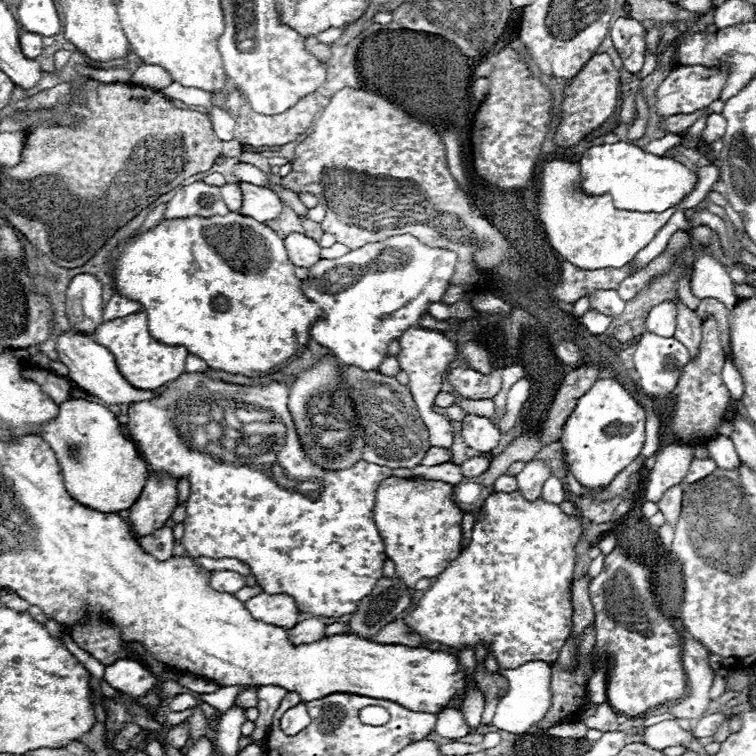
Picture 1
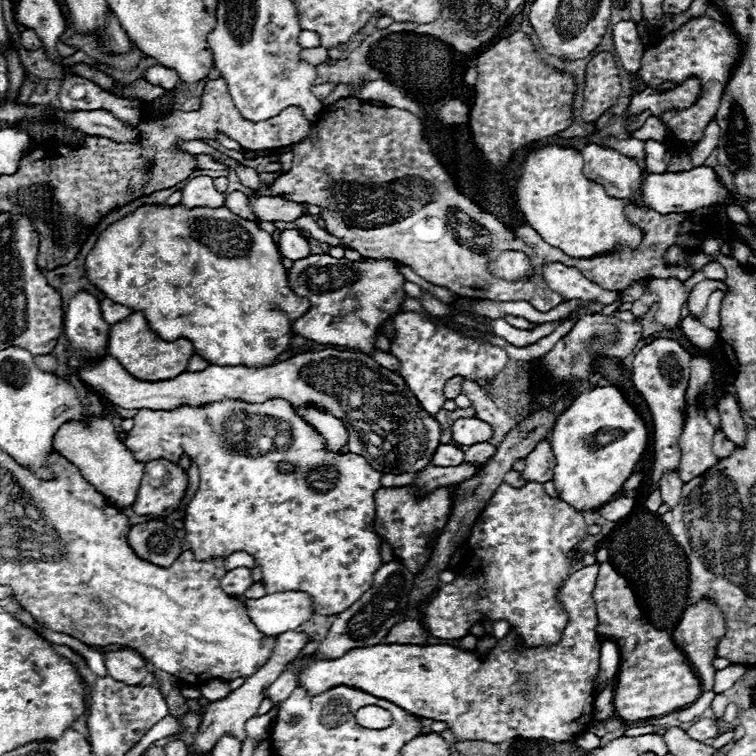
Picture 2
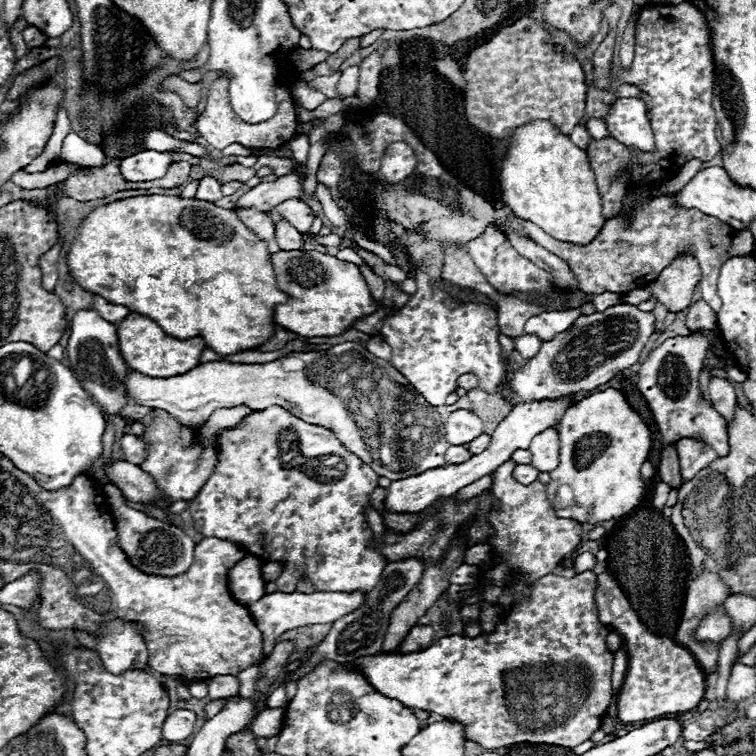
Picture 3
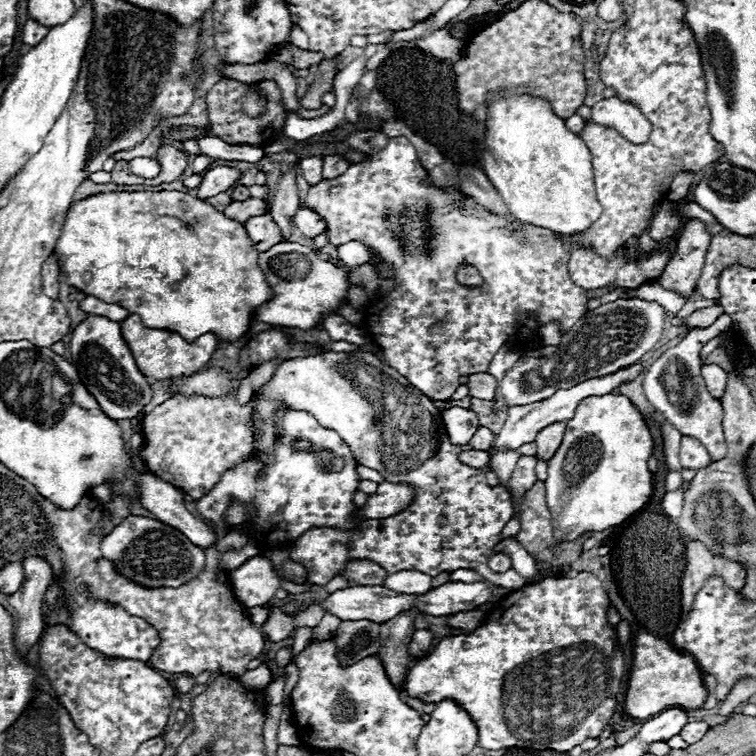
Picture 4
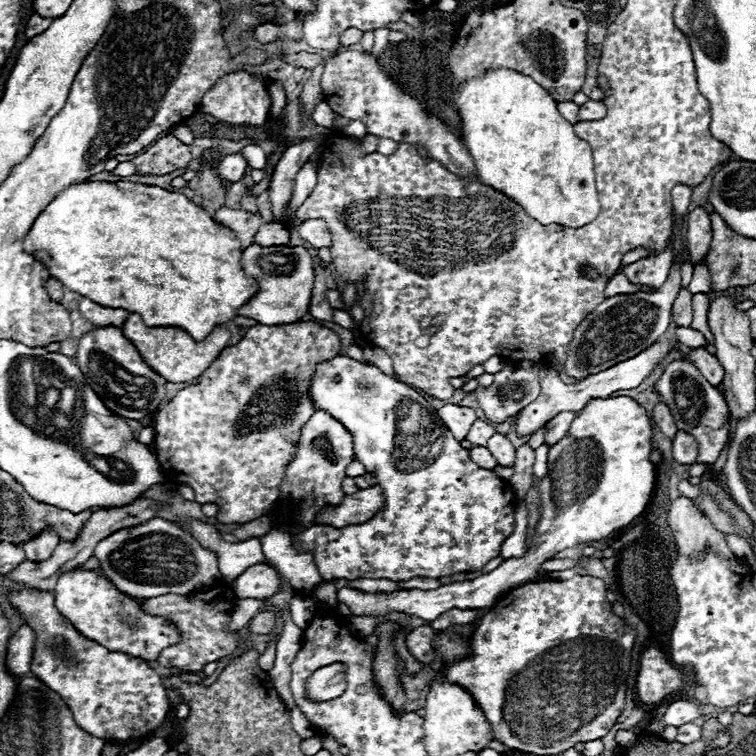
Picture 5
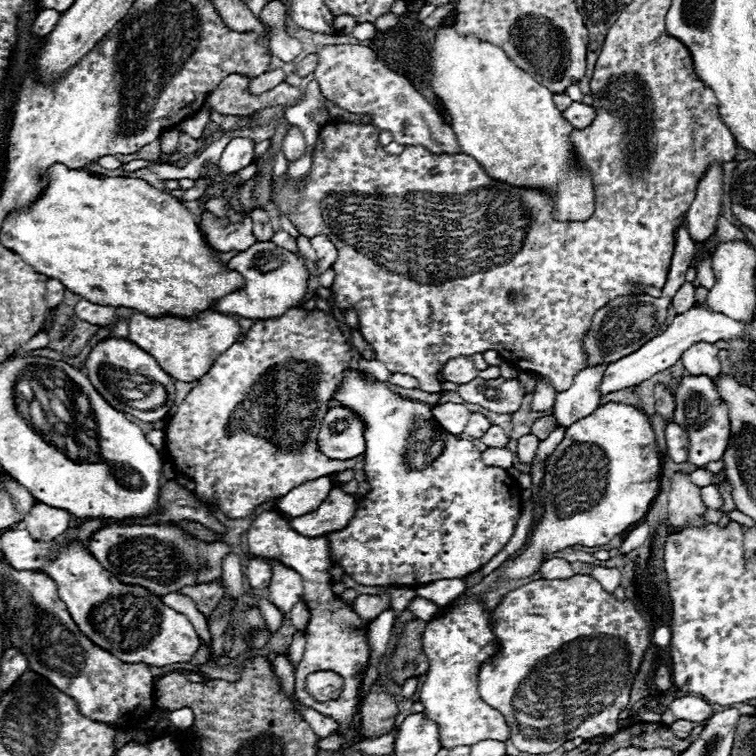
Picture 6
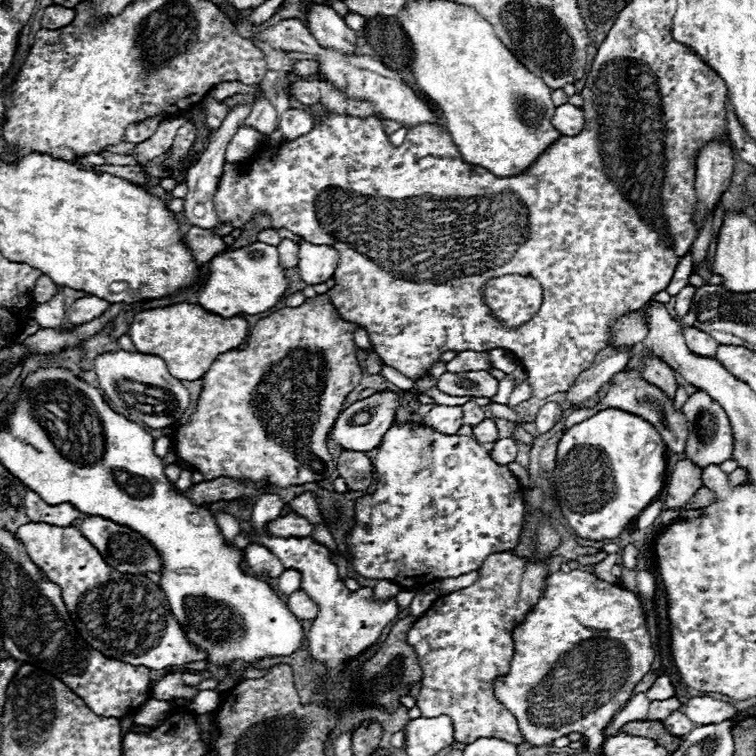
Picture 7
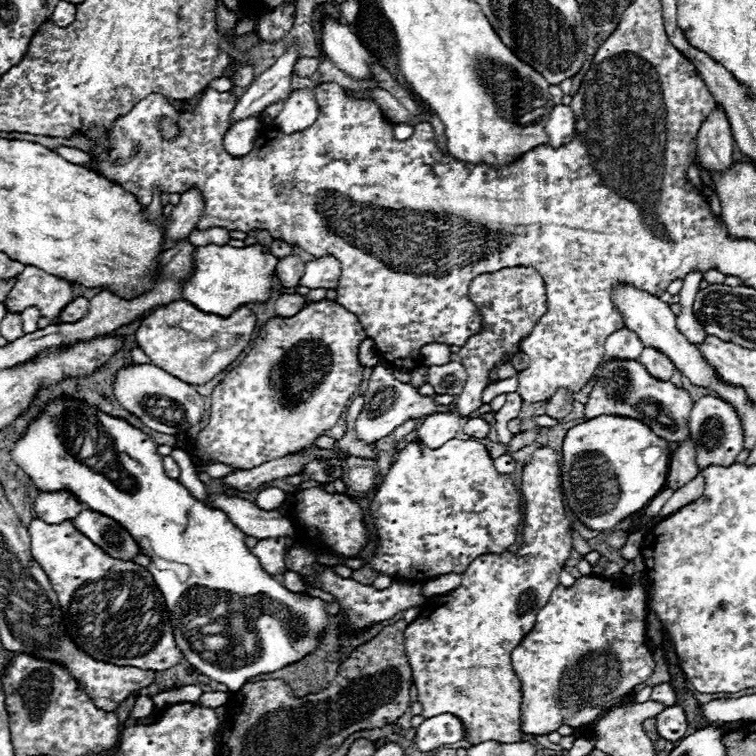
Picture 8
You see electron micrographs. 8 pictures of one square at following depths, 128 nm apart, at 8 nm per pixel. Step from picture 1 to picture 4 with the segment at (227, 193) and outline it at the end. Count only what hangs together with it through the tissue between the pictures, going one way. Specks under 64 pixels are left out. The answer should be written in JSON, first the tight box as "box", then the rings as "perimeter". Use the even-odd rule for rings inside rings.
{"box":[246,214,282,252],"perimeter":[[[262,214],[262,216],[252,216],[246,220],[246,230],[254,242],[254,246],[260,252],[270,250],[274,244],[282,242],[280,230],[276,226],[276,222],[272,220],[270,214]]]}

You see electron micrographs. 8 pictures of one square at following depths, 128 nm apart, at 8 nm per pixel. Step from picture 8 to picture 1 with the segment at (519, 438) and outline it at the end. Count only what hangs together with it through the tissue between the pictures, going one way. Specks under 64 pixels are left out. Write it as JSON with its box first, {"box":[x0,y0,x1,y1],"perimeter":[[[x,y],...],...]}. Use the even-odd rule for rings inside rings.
{"box":[420,448,452,466],"perimeter":[[[428,448],[420,466],[436,466],[436,464],[444,464],[444,462],[452,462],[452,452],[440,450],[440,448]]]}

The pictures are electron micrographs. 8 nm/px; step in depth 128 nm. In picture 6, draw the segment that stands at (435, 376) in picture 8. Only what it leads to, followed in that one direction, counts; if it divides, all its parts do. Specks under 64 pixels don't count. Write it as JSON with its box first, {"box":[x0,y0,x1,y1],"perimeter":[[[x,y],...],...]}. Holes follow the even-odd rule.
{"box":[458,378,526,414],"perimeter":[[[476,378],[468,384],[460,384],[458,388],[460,398],[466,402],[478,404],[494,414],[514,414],[526,396],[522,382],[516,378],[496,378],[496,380],[482,380]]]}

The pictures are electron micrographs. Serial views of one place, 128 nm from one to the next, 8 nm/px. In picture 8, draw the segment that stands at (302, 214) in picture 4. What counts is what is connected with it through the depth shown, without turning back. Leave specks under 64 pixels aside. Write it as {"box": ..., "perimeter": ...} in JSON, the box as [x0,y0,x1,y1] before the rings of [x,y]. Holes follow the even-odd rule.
{"box":[300,256,340,288],"perimeter":[[[322,256],[304,264],[300,286],[306,288],[336,288],[340,278],[340,262],[334,256]]]}

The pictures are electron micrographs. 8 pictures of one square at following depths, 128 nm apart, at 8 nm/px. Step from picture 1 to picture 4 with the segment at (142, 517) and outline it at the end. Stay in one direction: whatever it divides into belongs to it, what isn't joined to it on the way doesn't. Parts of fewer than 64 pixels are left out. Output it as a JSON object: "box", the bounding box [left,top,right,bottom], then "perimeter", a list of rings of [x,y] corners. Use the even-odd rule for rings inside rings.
{"box":[142,396,286,500],"perimeter":[[[176,396],[168,398],[160,406],[156,406],[150,414],[142,418],[142,460],[146,462],[146,468],[154,472],[160,480],[176,486],[178,490],[186,492],[194,500],[200,500],[208,490],[220,480],[220,474],[228,470],[232,464],[242,462],[250,452],[272,452],[274,446],[274,416],[278,410],[284,410],[286,406],[274,404],[270,400],[250,400],[246,406],[240,406],[236,402],[236,396],[228,398],[202,398],[202,396]]]}

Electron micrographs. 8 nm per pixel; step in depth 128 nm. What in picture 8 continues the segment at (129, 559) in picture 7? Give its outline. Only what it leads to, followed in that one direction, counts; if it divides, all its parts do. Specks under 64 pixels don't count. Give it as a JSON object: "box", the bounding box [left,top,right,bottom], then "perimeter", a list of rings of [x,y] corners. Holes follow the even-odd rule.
{"box":[72,510,140,560],"perimeter":[[[82,510],[72,522],[86,538],[90,538],[112,558],[134,560],[136,554],[140,554],[140,546],[128,534],[128,530],[124,530],[124,526],[108,516],[96,514],[92,510]]]}

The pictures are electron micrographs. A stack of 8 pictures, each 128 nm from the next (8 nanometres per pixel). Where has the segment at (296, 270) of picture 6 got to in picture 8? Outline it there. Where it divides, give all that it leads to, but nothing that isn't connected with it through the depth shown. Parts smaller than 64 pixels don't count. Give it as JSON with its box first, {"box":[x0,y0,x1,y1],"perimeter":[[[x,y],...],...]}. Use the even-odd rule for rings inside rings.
{"box":[182,244,278,316],"perimeter":[[[262,244],[232,248],[232,246],[202,246],[196,250],[194,274],[186,280],[182,296],[198,310],[218,316],[230,316],[236,308],[246,304],[264,304],[272,292],[272,278],[276,274],[278,258],[264,252]]]}

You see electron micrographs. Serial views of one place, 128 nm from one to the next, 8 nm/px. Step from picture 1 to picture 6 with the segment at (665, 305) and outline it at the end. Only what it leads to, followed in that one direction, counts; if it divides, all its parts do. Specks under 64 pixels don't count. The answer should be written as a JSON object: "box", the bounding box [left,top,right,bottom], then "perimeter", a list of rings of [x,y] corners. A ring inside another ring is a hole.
{"box":[686,162,722,244],"perimeter":[[[714,162],[708,168],[708,174],[704,174],[704,178],[698,182],[694,202],[686,212],[688,232],[696,244],[706,242],[716,232],[716,220],[720,216],[720,200],[722,200],[722,164]]]}

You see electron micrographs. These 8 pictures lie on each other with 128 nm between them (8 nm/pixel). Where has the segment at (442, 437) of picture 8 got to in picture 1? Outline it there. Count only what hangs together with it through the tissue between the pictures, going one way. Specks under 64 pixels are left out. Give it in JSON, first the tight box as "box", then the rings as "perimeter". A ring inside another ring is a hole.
{"box":[462,414,500,454],"perimeter":[[[466,414],[462,422],[462,440],[466,442],[468,448],[480,452],[480,454],[490,454],[498,444],[500,444],[500,432],[492,420],[476,414]]]}

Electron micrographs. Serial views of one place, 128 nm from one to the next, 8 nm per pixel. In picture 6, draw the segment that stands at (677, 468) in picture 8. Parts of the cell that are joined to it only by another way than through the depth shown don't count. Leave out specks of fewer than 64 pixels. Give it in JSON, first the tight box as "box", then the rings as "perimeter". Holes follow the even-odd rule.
{"box":[668,472,710,532],"perimeter":[[[676,472],[672,478],[672,490],[668,494],[668,524],[682,532],[686,528],[704,528],[710,522],[704,520],[706,506],[700,498],[700,488],[694,486],[688,474]]]}

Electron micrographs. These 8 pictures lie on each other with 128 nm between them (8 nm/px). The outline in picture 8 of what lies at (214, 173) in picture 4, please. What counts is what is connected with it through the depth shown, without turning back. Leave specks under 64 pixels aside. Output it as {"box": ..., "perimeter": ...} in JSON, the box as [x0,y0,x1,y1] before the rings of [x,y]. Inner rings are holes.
{"box":[224,116,262,156],"perimeter":[[[256,116],[236,122],[224,136],[224,150],[232,156],[246,156],[254,148],[254,140],[258,138],[260,130],[262,124]]]}

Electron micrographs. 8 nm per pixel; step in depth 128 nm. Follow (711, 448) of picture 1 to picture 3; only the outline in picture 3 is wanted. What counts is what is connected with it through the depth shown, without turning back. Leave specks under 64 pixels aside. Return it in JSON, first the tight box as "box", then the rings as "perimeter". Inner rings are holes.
{"box":[636,334,730,456],"perimeter":[[[704,334],[676,336],[664,340],[640,362],[636,386],[644,396],[644,400],[648,402],[648,408],[652,410],[664,446],[676,444],[680,438],[698,436],[706,444],[710,444],[710,448],[714,448],[718,456],[726,456],[730,452],[728,426],[724,418],[702,400],[702,392],[698,384],[706,350],[708,350],[708,338]]]}

